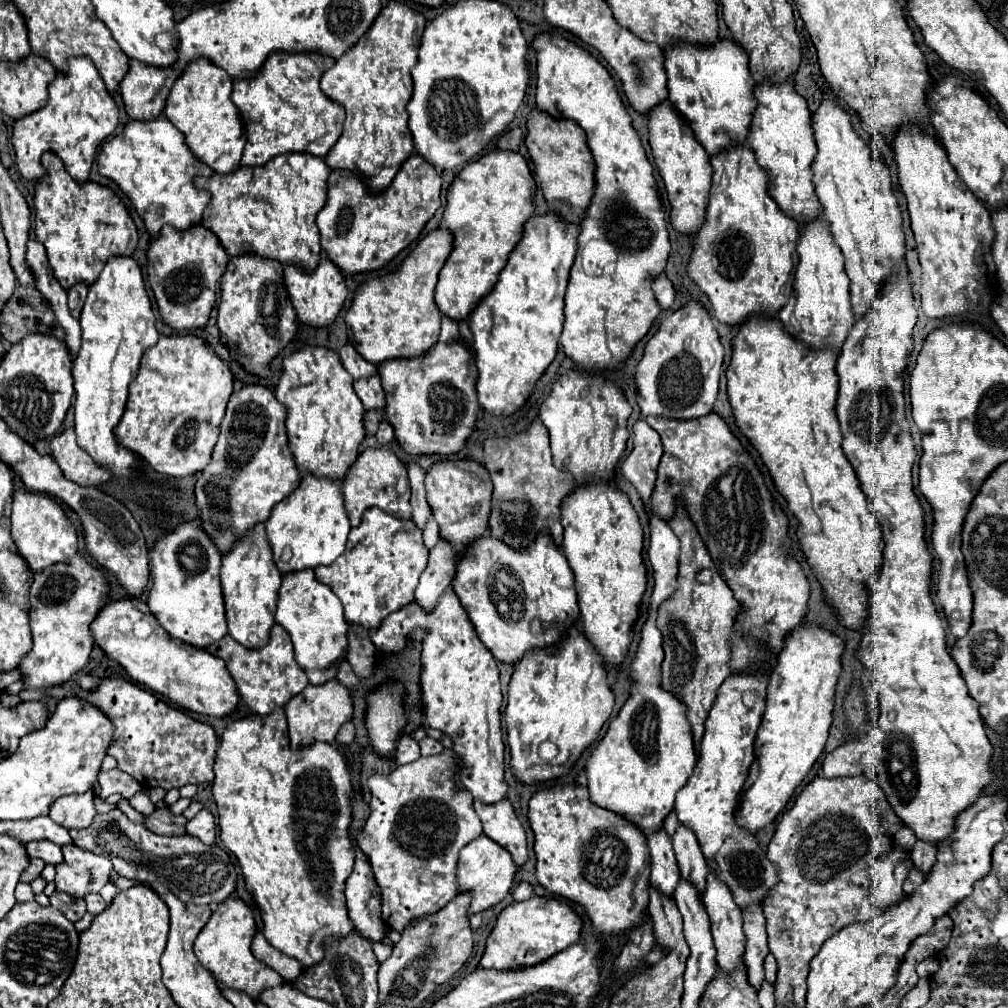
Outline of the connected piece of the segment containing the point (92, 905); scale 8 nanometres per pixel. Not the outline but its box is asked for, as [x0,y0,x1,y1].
[84,893,106,915]

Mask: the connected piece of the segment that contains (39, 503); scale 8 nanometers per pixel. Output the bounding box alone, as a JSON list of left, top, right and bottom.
[12,491,78,573]

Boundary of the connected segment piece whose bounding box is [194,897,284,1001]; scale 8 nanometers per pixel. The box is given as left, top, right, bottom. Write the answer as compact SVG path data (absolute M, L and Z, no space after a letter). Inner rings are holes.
M228 897L224 903L220 903L216 907L216 911L210 915L206 927L196 937L194 953L196 953L198 961L202 963L202 967L212 973L212 977L216 979L218 985L222 985L226 989L244 991L250 999L258 1001L260 993L264 989L282 985L284 979L272 967L268 967L266 963L258 961L252 955L250 943L252 943L254 933L256 933L256 923L254 923L254 915L252 915L250 907L240 899Z

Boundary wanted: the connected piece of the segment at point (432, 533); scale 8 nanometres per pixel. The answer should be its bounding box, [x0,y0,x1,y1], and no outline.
[424,515,438,549]

